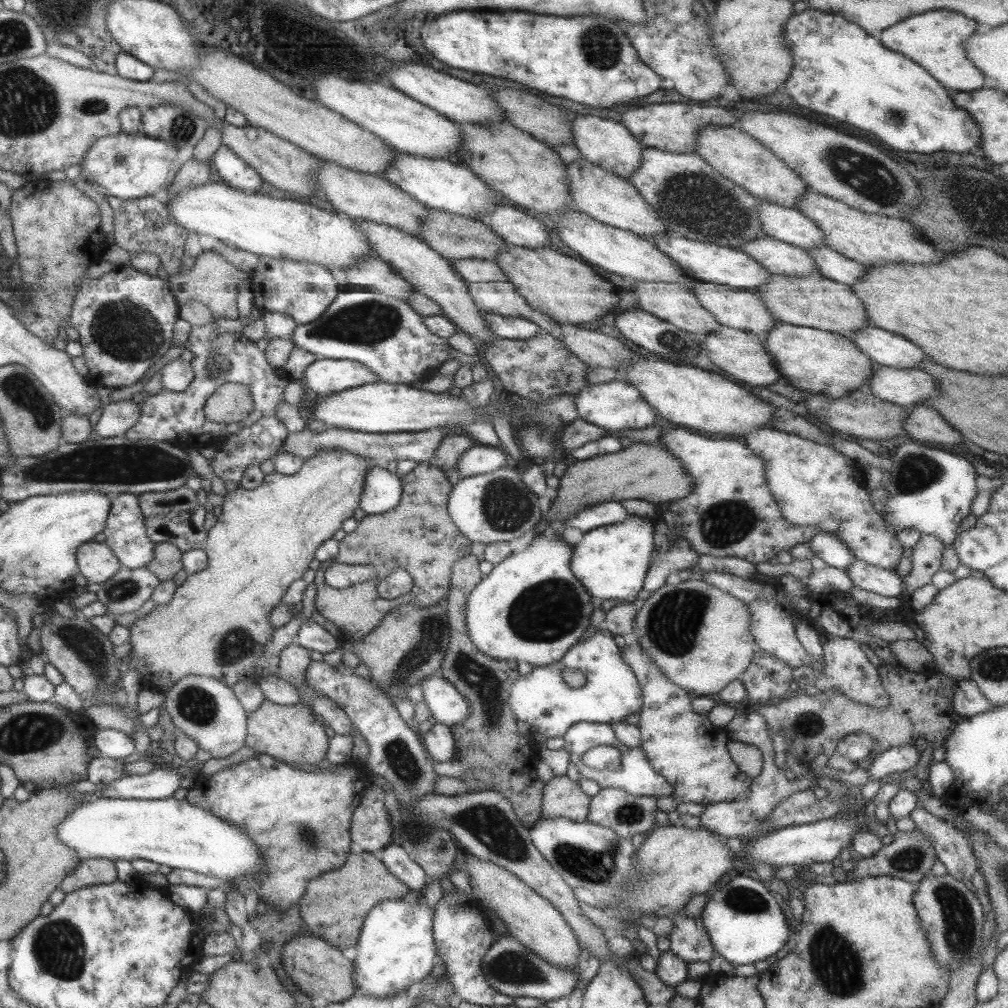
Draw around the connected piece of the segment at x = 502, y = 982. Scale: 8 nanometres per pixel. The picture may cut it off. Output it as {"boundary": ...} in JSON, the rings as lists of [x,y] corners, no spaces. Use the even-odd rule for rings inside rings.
{"boundary":[[[510,934],[500,936],[496,942],[492,943],[488,953],[482,959],[482,970],[484,970],[482,974],[492,984],[494,990],[514,999],[530,997],[545,1001],[556,1000],[571,994],[580,979],[579,970],[570,970],[570,968],[562,970],[562,968],[546,962],[544,958],[534,954],[532,950],[526,948]]]}

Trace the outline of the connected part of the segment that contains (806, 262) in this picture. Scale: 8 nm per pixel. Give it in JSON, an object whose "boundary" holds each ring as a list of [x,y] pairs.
{"boundary":[[[768,235],[746,242],[744,251],[768,272],[804,277],[818,271],[807,250],[776,240]]]}

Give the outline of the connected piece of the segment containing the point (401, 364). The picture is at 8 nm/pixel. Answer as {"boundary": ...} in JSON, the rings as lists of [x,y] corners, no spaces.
{"boundary":[[[369,290],[340,291],[320,318],[306,325],[298,325],[290,338],[296,347],[319,355],[320,358],[362,362],[376,376],[379,376],[380,381],[390,384],[409,385],[414,380],[424,378],[428,372],[436,370],[446,360],[450,360],[450,348],[452,347],[448,340],[432,333],[426,327],[425,318],[406,301]]]}

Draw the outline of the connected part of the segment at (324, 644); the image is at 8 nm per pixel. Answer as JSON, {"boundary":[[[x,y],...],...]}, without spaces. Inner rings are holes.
{"boundary":[[[310,617],[302,621],[300,630],[295,638],[296,642],[308,651],[316,650],[324,655],[334,652],[337,647],[341,646],[342,648],[341,638],[334,637],[328,630],[310,619]]]}

